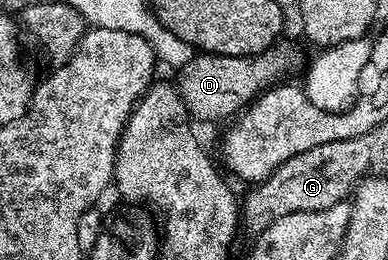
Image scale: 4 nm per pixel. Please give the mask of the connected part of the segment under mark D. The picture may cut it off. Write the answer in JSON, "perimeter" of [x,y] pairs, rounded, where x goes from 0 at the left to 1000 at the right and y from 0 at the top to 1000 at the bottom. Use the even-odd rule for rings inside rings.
{"perimeter":[[[719,162],[680,192],[668,215],[554,215],[549,208],[510,208],[487,231],[464,269],[469,292],[454,308],[459,358],[479,400],[479,427],[503,465],[510,462],[582,462],[590,446],[611,450],[657,377],[675,365],[688,342],[709,335],[735,312],[778,246],[778,215],[758,169]]]}

